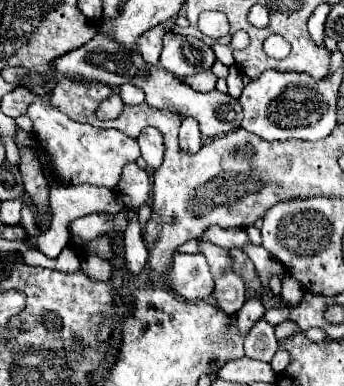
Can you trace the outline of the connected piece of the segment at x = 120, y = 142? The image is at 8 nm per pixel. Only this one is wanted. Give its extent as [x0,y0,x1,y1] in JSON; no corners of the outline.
[26,96,140,190]

